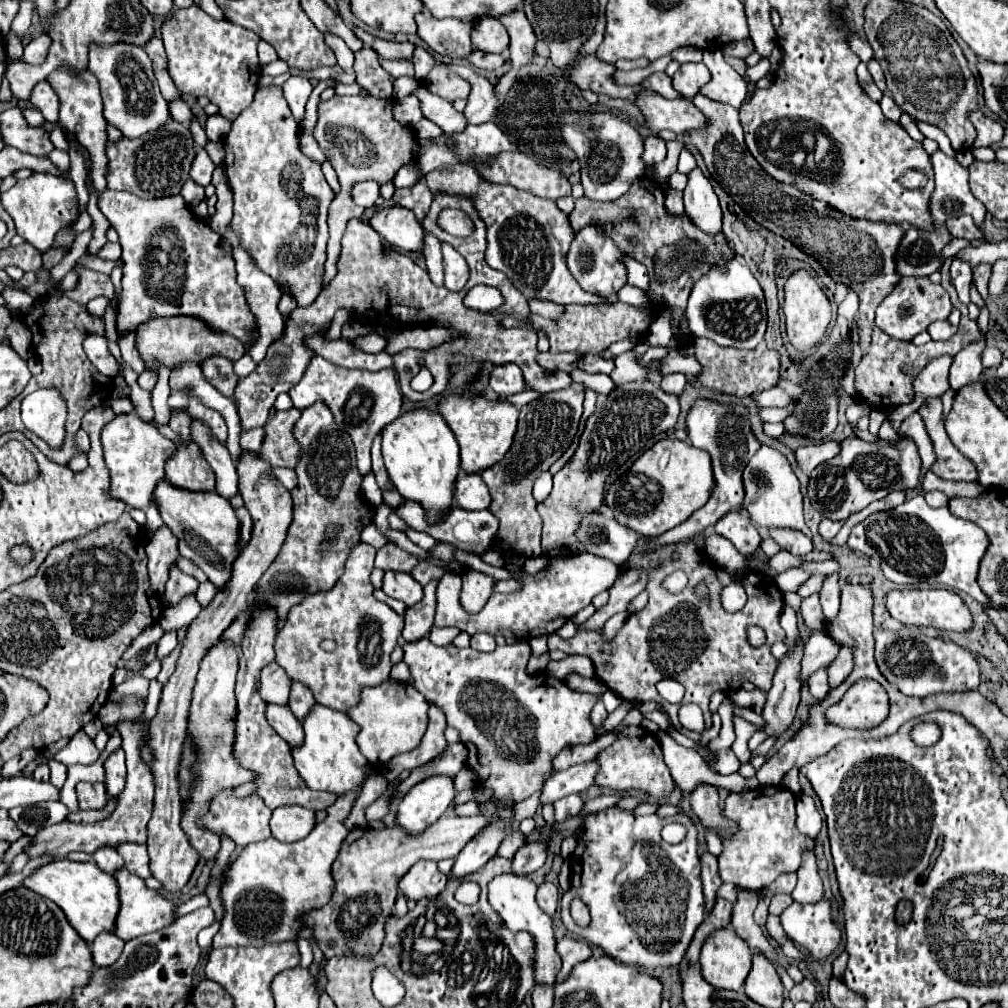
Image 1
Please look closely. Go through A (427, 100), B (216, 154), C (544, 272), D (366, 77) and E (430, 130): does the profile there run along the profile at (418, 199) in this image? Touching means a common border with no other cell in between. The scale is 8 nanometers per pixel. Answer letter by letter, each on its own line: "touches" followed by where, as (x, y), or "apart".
A: apart
B: apart
C: touches (428, 187)
D: apart
E: apart

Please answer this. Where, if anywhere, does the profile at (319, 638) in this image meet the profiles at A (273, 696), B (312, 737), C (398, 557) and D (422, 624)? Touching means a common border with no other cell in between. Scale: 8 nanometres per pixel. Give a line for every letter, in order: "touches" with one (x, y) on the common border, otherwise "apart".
A: touches (284, 669)
B: touches (331, 707)
C: touches (374, 558)
D: touches (402, 628)

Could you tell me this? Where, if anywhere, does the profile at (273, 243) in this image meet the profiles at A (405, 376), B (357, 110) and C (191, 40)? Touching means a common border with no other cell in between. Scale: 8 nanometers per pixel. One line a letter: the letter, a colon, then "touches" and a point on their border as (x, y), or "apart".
A: touches (313, 301)
B: touches (328, 237)
C: touches (247, 107)

